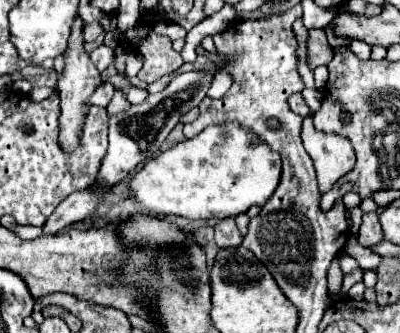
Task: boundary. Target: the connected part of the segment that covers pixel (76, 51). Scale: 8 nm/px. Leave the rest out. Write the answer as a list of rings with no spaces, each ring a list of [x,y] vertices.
[[[80,17],[74,19],[74,29],[70,33],[70,43],[68,49],[64,53],[66,61],[64,61],[64,71],[58,79],[58,95],[60,95],[60,107],[62,107],[62,115],[60,115],[60,145],[64,151],[74,151],[80,145],[80,131],[82,131],[82,123],[84,123],[84,115],[88,111],[86,99],[96,91],[100,79],[100,71],[96,69],[96,65],[90,61],[90,55],[84,49],[84,23]]]

